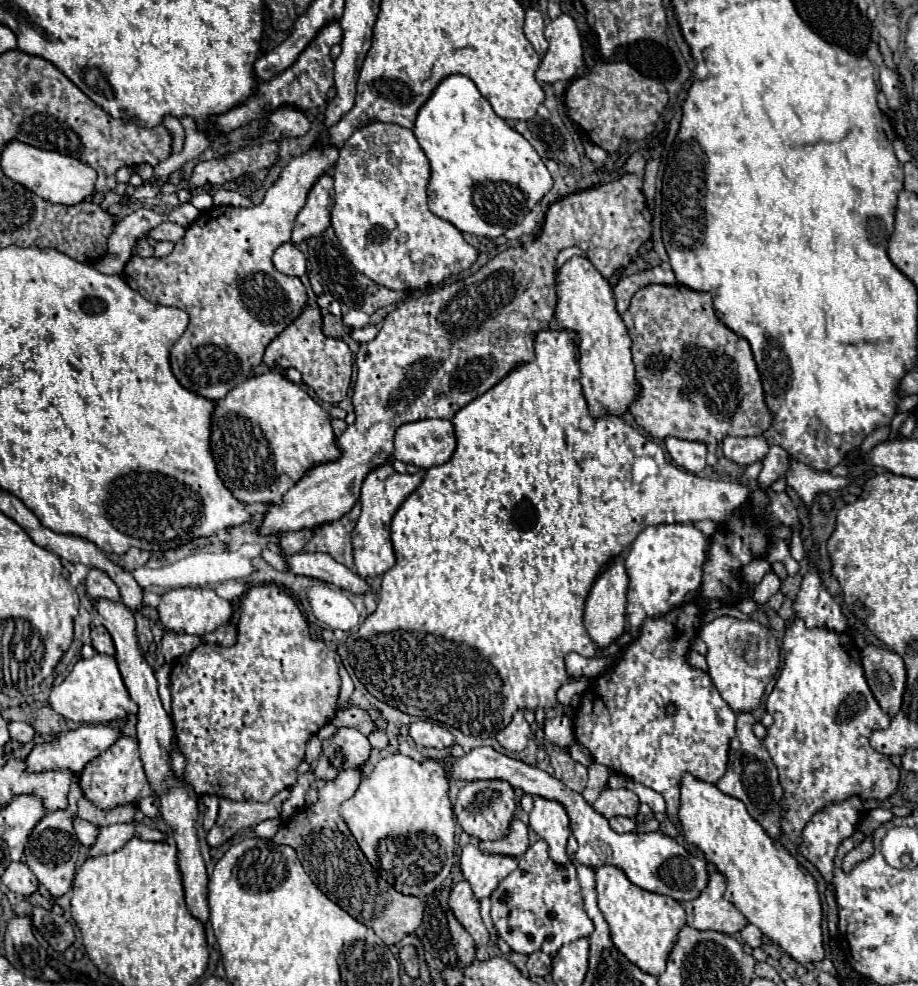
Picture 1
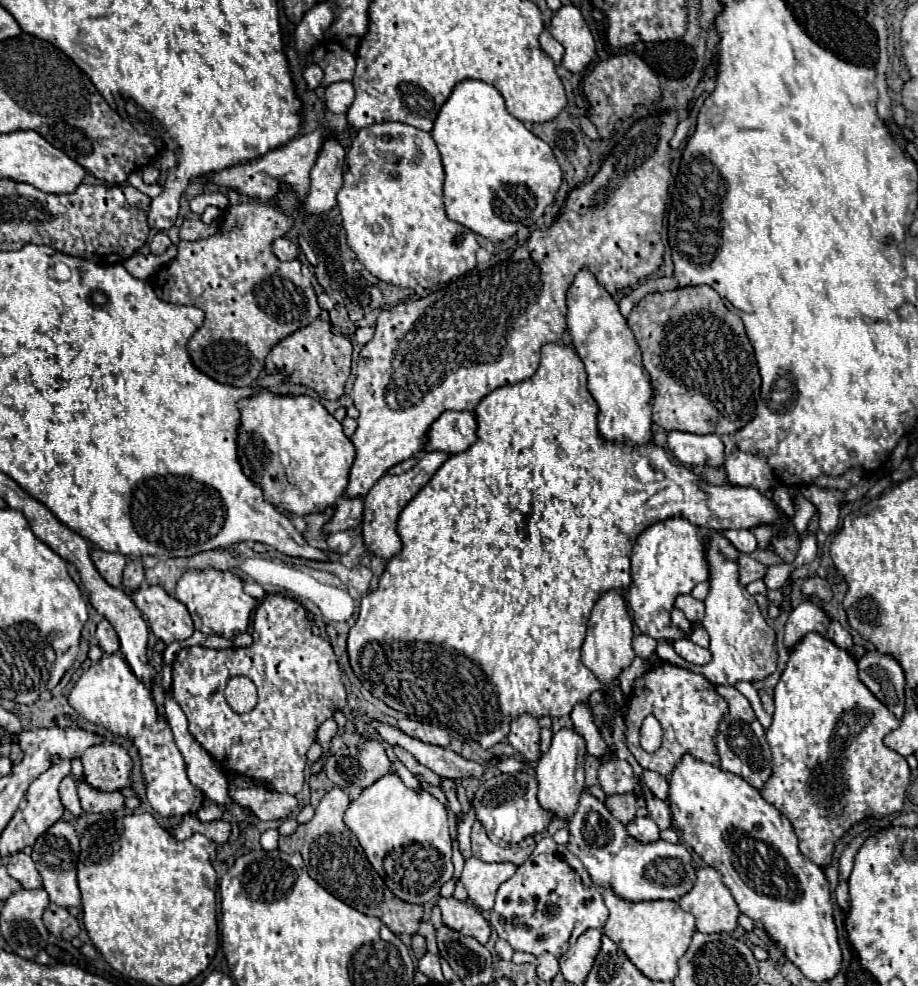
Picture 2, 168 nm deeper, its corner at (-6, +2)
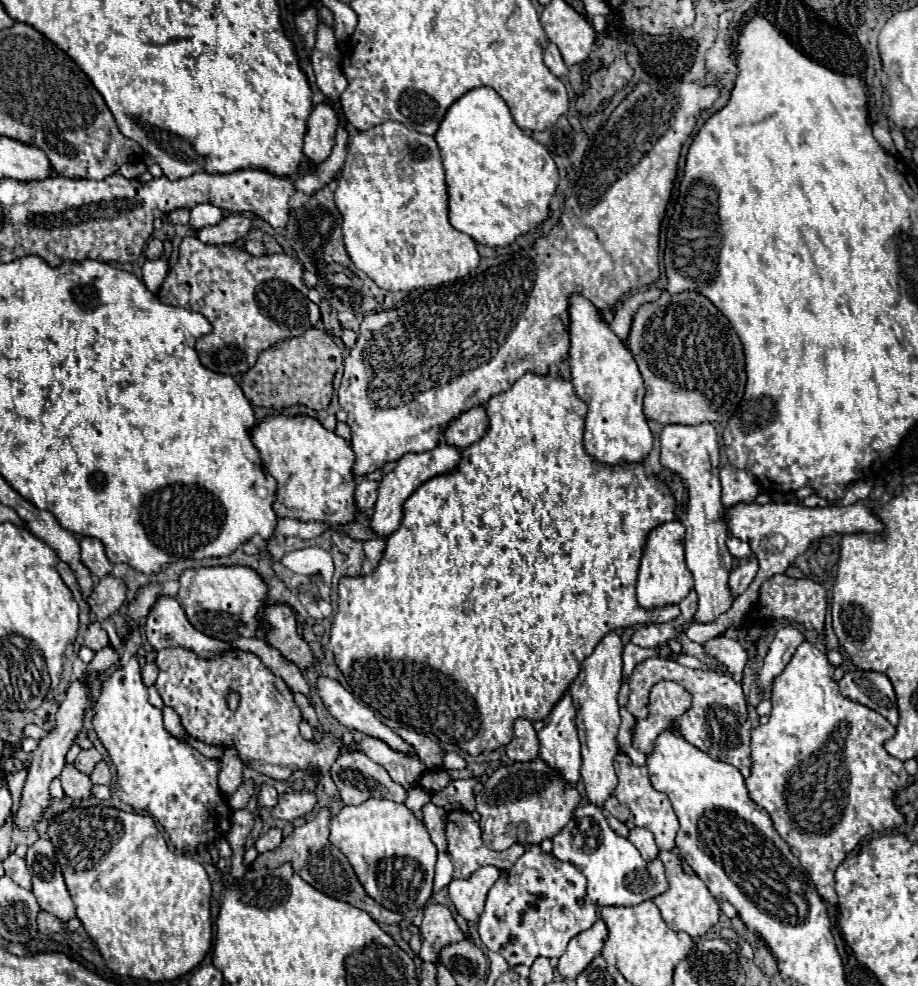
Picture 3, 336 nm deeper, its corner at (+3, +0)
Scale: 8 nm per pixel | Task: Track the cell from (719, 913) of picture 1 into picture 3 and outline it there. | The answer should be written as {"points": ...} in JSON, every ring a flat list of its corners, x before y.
{"points":[[662,851,658,855,658,859,664,863,666,877,668,877,668,889,664,893,660,893,660,897,652,899,658,905,658,909,662,913,662,919,666,921,666,925,672,931,684,931,692,939,704,937,718,923,720,909,718,909,716,899,712,897,712,893,708,891,708,887,704,885,704,881,696,873,690,873,682,867,682,859,676,853]]}

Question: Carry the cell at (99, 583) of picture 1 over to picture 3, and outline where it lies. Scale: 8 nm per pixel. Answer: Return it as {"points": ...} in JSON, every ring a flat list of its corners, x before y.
{"points":[[82,537,80,539,80,559,88,567,88,571,96,577,108,575,114,567,104,553,104,545,94,537]]}

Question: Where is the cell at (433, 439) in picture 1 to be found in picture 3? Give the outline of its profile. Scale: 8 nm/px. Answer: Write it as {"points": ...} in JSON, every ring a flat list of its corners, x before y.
{"points":[[474,407,460,415,460,419,452,421,444,431,444,441,458,449,466,449,468,445,480,441,488,431,488,415,484,407]]}

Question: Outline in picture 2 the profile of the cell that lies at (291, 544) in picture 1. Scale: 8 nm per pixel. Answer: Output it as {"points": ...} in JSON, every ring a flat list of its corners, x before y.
{"points":[[341,497,337,501,337,509,333,513,333,519,329,519,323,525,323,533,331,535,337,531,359,527,361,519,363,519,363,499,361,497,355,497,355,499]]}

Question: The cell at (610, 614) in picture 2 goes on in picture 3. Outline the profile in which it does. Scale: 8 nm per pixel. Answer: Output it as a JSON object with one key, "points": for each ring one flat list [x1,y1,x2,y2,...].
{"points":[[610,631,596,645,594,653,582,661,580,673,570,685,570,695,576,707,578,737,582,743,582,781,586,787,588,801,596,807,604,807,604,803,612,797,618,785,618,777,614,773,614,757,618,753,616,733,620,727,620,713,616,703,616,695,622,685,620,673,622,673,622,641,614,631]]}

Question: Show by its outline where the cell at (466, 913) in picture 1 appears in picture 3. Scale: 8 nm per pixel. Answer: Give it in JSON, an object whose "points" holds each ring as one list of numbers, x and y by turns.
{"points":[[432,903,424,909,420,933,422,933,420,957,426,963,434,963,434,965,438,965,438,955,444,947,466,939,466,935,454,921,450,909,438,903]]}

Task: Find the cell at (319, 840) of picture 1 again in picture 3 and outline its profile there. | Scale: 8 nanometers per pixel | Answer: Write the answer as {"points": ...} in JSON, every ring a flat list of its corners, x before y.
{"points":[[322,807,320,813,310,823,304,823,302,827,296,827,292,831,292,835,288,839,284,839,274,851,260,853,256,857,256,861,252,863,252,867,254,869,258,869,258,867,270,867,270,869,274,869,274,867,280,867,280,865,284,865,288,861,292,865,292,869,306,883,310,883,314,889,322,891,324,895,340,899,340,901,346,901,346,903,350,903,350,905,366,911,378,923,400,923,402,921,400,913,392,913,392,911,384,909,382,905,378,905,374,899,370,899,366,895,366,891,360,885,358,877,354,875,348,859,328,841,328,835,330,835,330,813,328,813,328,809]]}

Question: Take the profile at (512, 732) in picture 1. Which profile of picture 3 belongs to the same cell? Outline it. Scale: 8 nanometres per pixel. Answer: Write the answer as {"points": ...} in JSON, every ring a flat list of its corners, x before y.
{"points":[[518,719,514,723,514,737,506,745,506,755,512,761,532,761,540,753,540,743,536,731,528,719]]}

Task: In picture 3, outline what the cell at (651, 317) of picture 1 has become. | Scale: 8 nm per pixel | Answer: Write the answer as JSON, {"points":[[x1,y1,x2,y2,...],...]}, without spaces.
{"points":[[662,291,658,301,642,305,630,329,628,349,632,351,646,385,644,413,648,419,654,419,662,425,698,425,704,421,726,425,742,401,746,385,742,343,728,319,704,295,696,291,684,291,678,295]]}

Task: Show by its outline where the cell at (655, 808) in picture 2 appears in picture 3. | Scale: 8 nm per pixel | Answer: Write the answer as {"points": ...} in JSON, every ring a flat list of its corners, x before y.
{"points":[[622,753,616,757,616,775,618,775,618,787,614,791,614,797,620,803,628,803,628,809,634,817,634,825,636,827,646,827,654,833,656,837,656,845,660,851,672,851,674,849,674,839,676,839,676,831,678,831,678,819,674,815,674,809,668,801,668,797,664,797,664,793,656,791,648,779,648,771,646,767,638,767,632,763,632,759]]}

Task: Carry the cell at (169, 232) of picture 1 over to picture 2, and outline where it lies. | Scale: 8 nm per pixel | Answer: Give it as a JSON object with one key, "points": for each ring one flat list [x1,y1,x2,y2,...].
{"points":[[185,219,181,229,179,229,179,237,183,241,195,241,195,239,205,239,211,237,213,233,217,233,219,229,215,225,207,225,201,219]]}

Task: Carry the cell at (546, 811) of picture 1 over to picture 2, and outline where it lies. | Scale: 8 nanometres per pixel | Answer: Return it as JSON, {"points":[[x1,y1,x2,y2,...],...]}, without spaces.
{"points":[[561,729,553,735,551,749,541,757,539,767,535,769,537,773,537,783,539,783,539,805,549,811,551,815,559,817,561,821,573,819,579,803,579,795,585,787,583,781,583,757,585,757,585,741,571,729]]}

